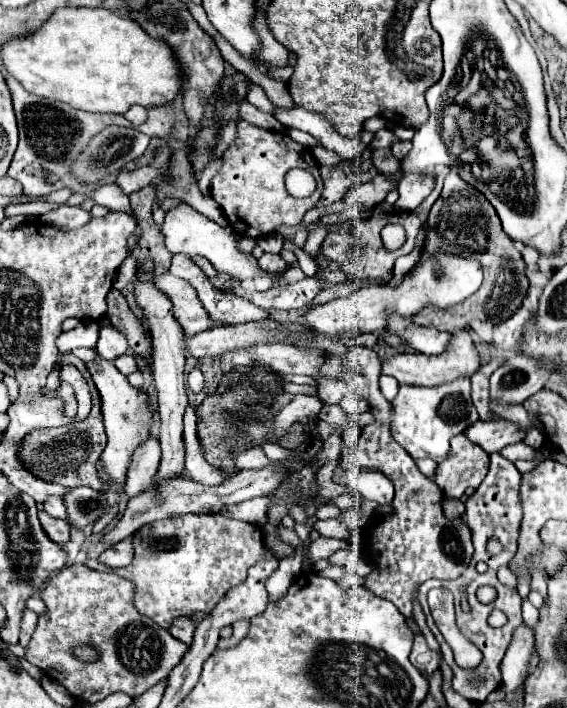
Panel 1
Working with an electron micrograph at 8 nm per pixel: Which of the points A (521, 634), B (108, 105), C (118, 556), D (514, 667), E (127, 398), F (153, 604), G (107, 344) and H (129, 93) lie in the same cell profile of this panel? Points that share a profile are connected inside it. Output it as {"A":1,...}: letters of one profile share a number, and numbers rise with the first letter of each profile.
{"A":1,"B":2,"C":3,"D":1,"E":4,"F":5,"G":6,"H":2}

